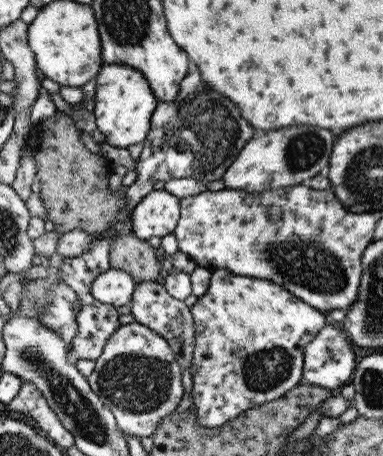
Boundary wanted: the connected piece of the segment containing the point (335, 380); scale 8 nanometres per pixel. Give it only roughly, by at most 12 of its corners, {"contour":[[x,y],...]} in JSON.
{"contour":[[327,325],[305,346],[302,381],[332,390],[350,383],[356,354]]}

